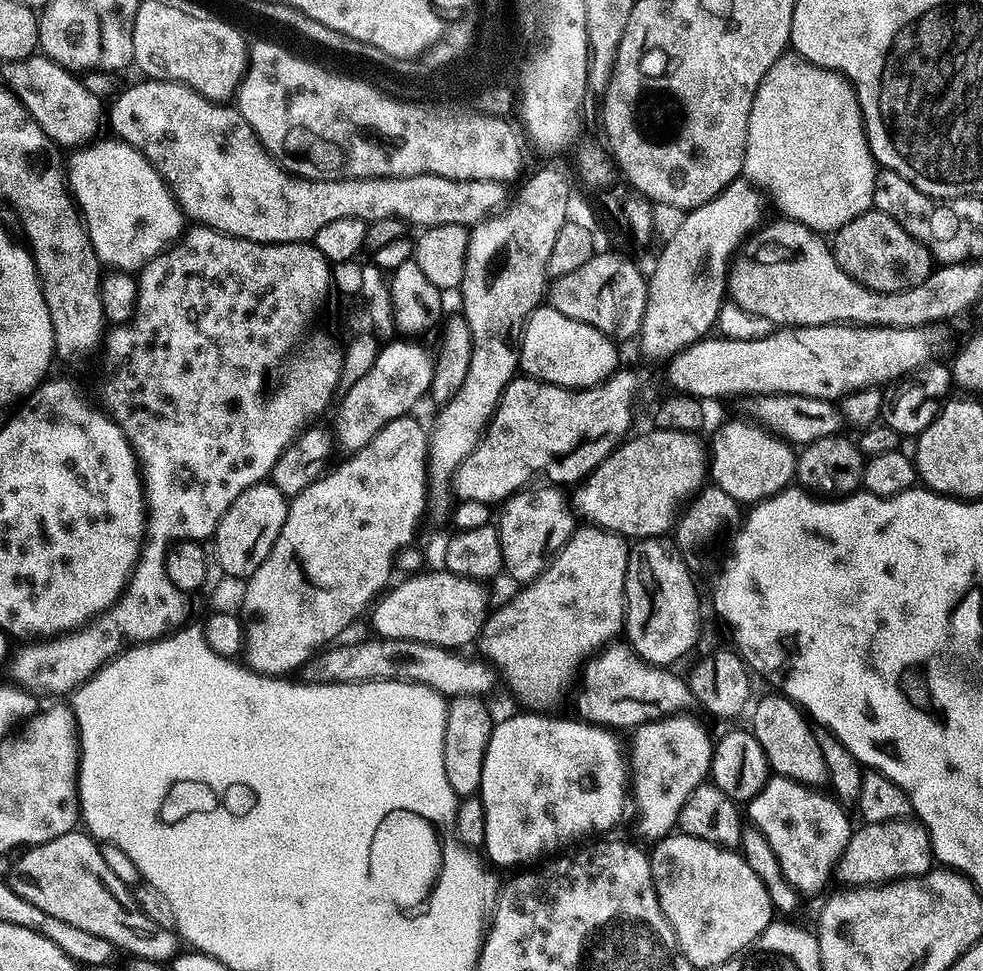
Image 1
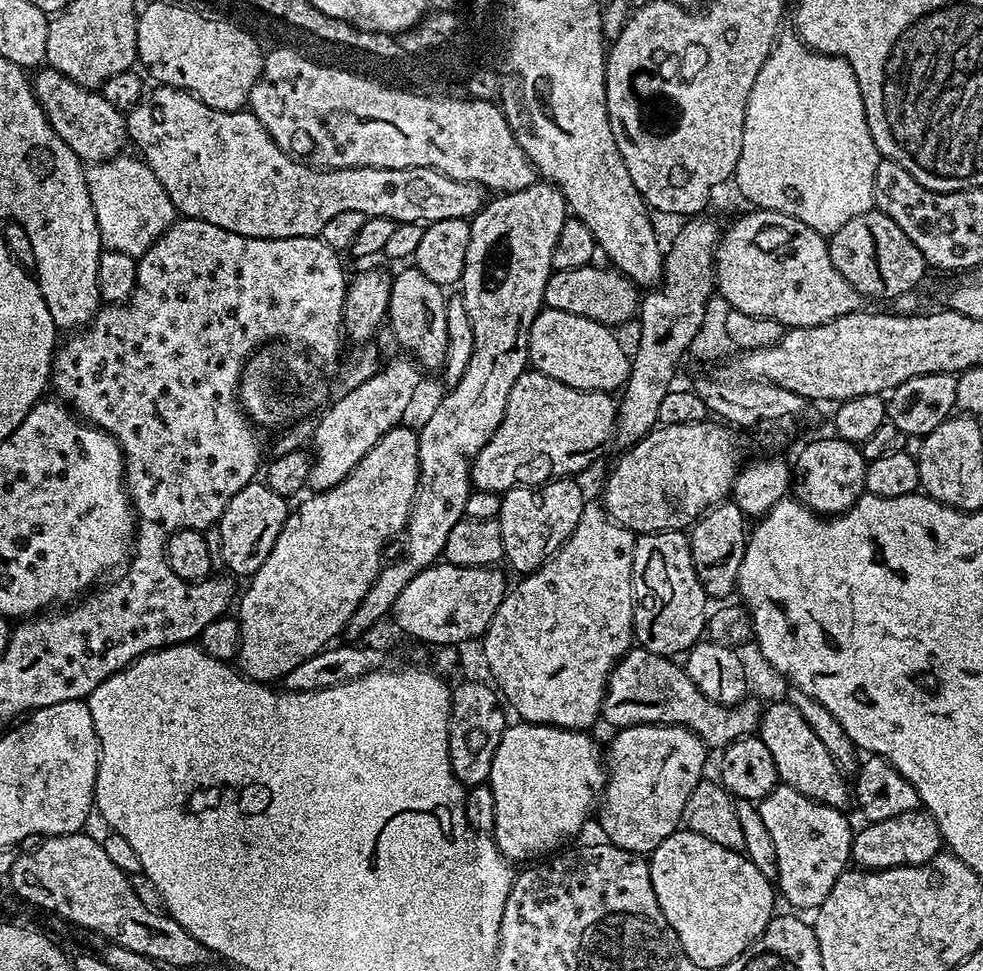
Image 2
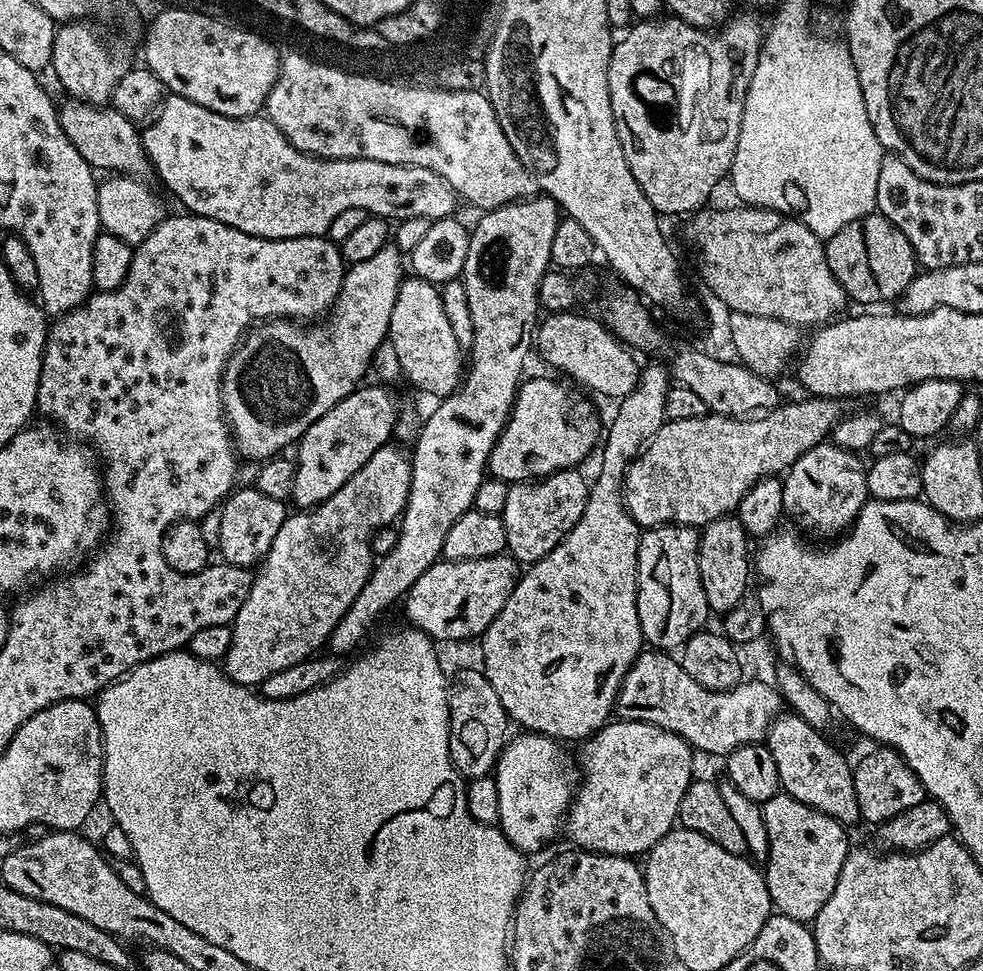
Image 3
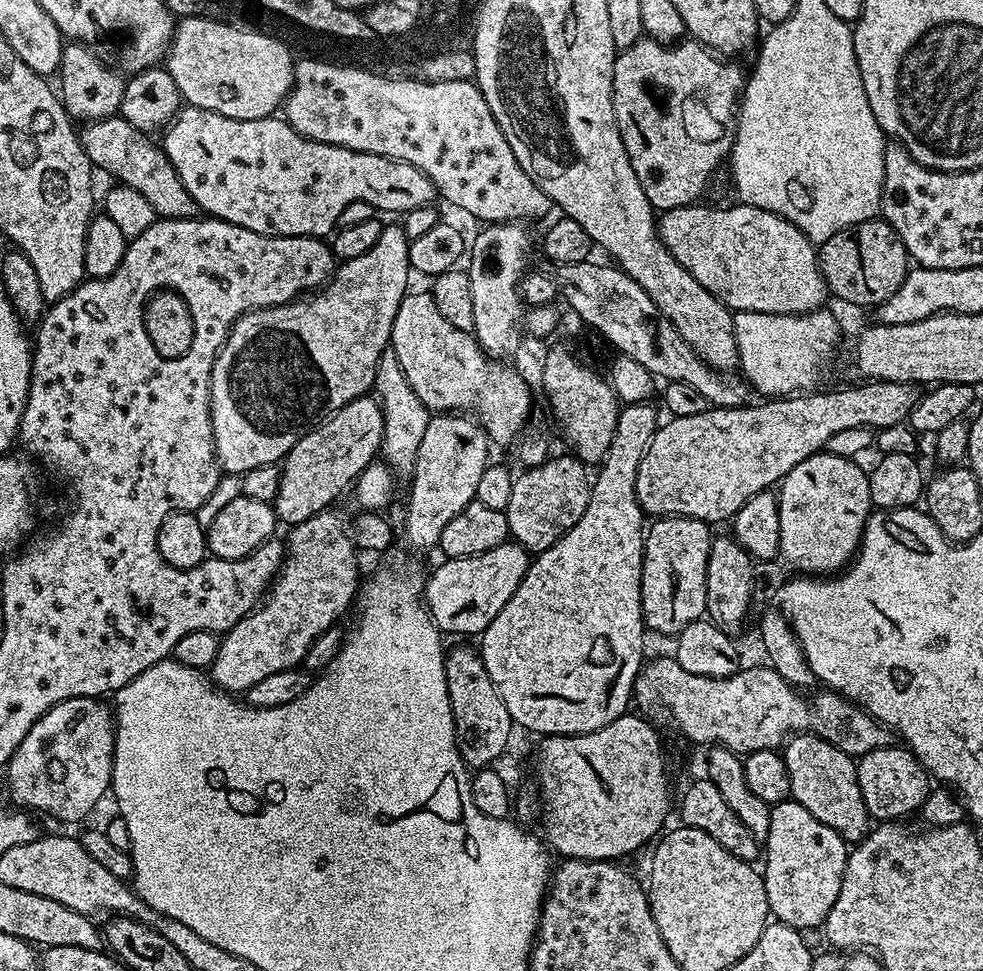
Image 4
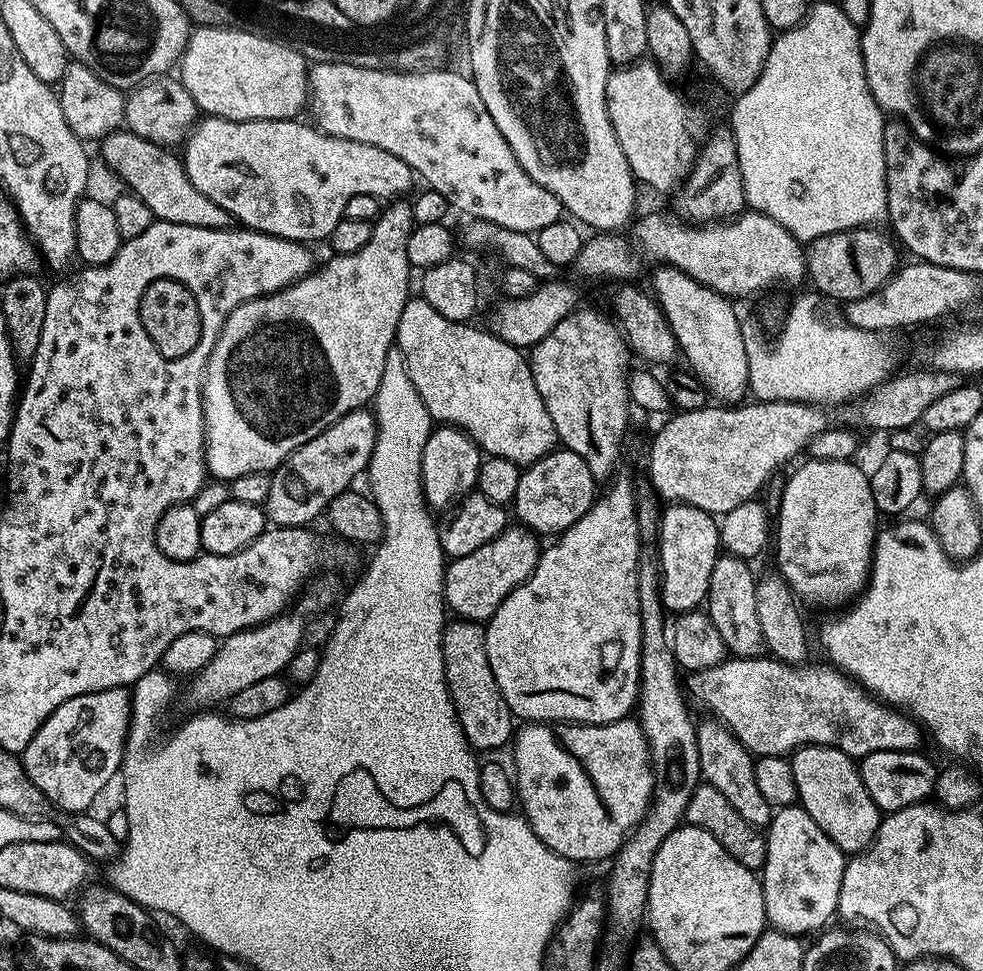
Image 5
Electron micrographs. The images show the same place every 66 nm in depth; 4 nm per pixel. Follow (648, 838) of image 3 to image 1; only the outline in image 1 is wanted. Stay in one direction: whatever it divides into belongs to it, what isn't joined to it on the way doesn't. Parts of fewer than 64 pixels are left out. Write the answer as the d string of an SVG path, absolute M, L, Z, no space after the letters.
M692 714L651 720L635 729L631 736L630 796L636 799L636 812L640 815L636 820L636 832L641 841L655 842L677 827L686 798L709 779L714 740Z

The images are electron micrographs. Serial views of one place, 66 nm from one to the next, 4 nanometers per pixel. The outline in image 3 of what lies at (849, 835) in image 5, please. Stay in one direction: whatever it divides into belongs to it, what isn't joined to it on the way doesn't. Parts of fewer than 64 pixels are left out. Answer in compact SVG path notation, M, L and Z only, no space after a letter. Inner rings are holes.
M781 714L768 727L766 743L778 766L780 786L788 795L806 802L814 810L851 826L860 820L858 794L854 794L853 765L828 741L823 732L816 732L805 720L795 714ZM788 715L788 716L787 716Z

